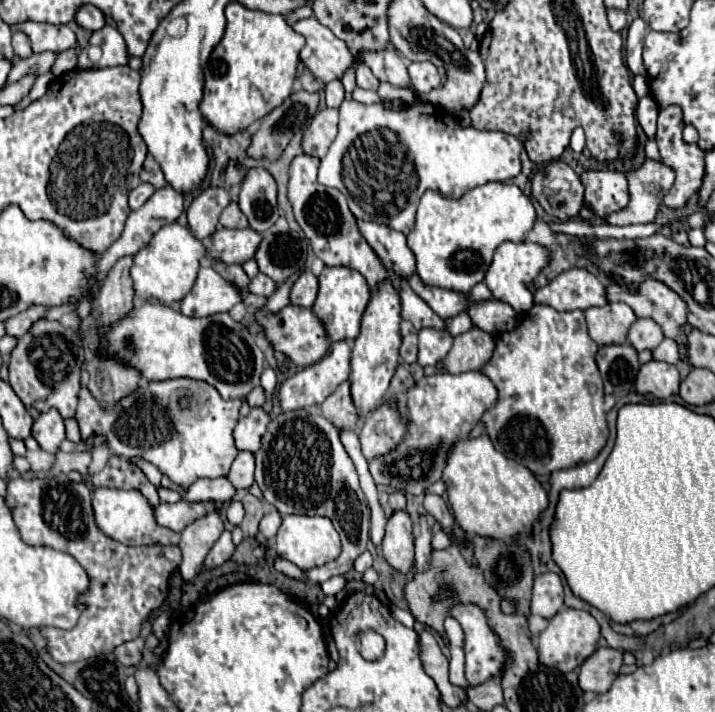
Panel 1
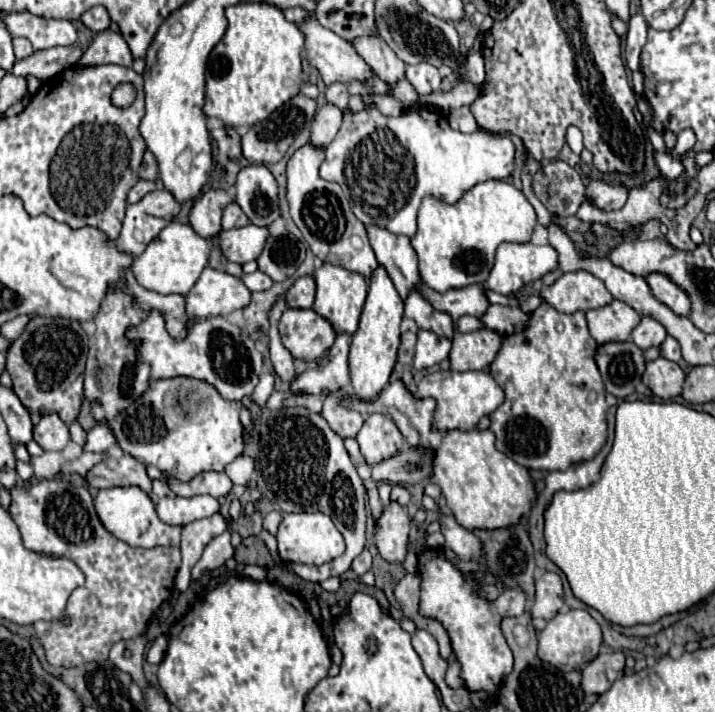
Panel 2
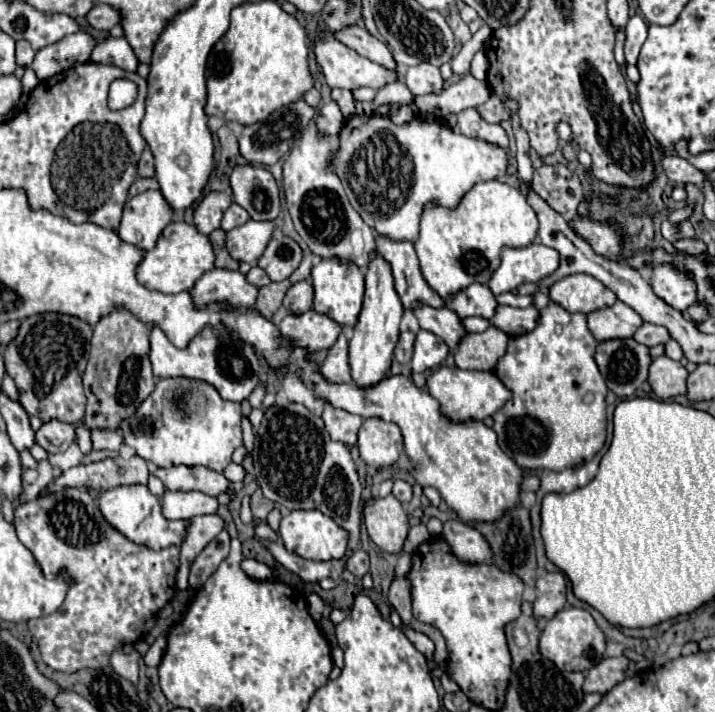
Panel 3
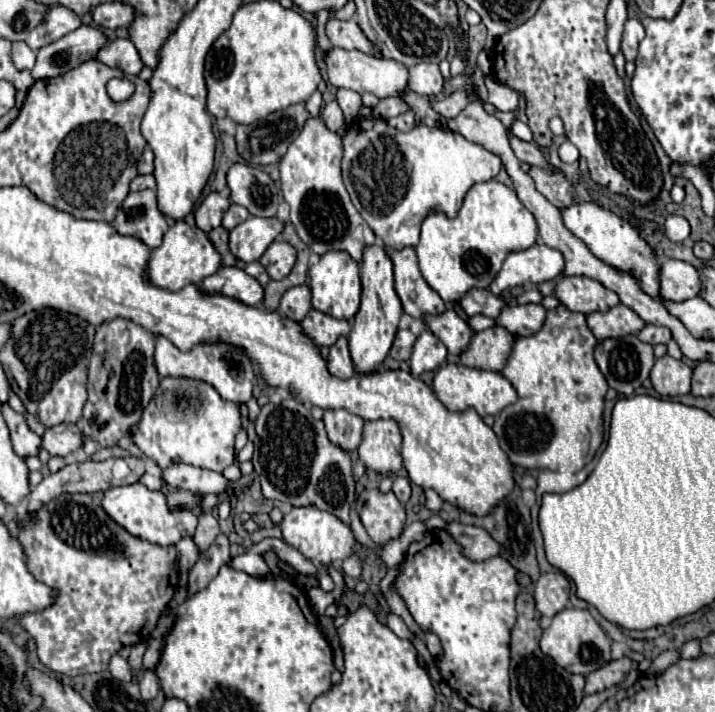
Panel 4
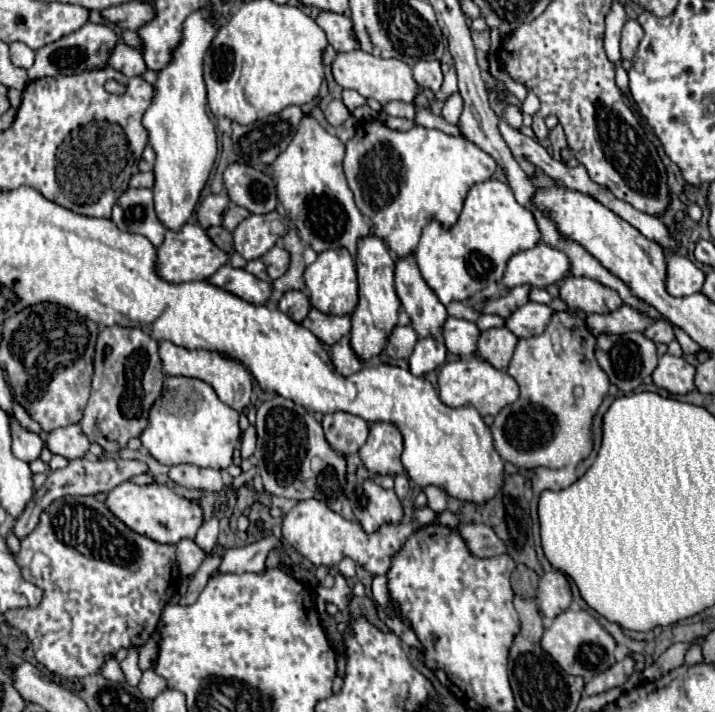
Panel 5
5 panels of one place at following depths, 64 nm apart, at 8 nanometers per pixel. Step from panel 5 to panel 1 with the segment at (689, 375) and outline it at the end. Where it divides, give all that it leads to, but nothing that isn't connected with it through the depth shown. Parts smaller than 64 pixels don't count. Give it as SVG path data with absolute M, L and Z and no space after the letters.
M648 362L640 368L634 384L636 394L654 394L658 400L666 400L678 392L680 374L676 366L664 362Z

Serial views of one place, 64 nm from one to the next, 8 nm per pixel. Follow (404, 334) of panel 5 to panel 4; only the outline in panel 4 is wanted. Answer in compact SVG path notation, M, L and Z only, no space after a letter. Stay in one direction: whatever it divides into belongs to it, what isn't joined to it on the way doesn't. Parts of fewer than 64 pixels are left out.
M398 330L396 340L394 340L394 344L392 344L390 356L392 356L394 360L408 362L408 360L410 360L410 354L412 354L414 340L416 340L416 336L414 336L410 330Z

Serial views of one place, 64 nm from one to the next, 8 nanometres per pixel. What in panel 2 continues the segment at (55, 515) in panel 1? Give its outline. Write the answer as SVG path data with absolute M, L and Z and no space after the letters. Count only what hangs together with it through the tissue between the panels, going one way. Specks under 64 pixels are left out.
M42 480L30 486L14 486L10 490L12 502L10 502L10 514L12 520L18 524L18 530L22 534L24 546L42 554L56 554L66 556L76 562L76 566L84 572L86 584L76 588L68 600L68 616L72 618L70 626L52 624L52 622L40 622L34 624L38 638L42 640L42 646L46 650L46 658L52 666L80 666L86 662L104 662L108 658L110 648L120 640L130 640L140 636L152 618L152 614L160 608L160 604L170 598L174 588L174 576L180 568L180 548L132 548L124 544L122 540L110 538L110 532L100 524L92 496L86 486L70 484L64 480Z

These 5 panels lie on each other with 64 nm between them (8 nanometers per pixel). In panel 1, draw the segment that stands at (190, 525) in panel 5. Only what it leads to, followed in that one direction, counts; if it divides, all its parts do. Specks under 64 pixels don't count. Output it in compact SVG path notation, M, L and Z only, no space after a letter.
M94 488L92 492L92 508L94 508L94 518L100 530L124 544L130 546L140 546L140 544L178 544L180 534L162 528L154 520L152 506L144 496L136 490L112 490L112 488Z

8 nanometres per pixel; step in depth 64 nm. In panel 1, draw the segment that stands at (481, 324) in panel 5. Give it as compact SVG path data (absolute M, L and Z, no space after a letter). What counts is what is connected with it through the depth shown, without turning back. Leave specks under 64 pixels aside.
M460 312L458 316L452 316L446 320L446 332L450 336L458 336L458 334L464 334L472 328L472 322L470 322L470 316L466 312Z

